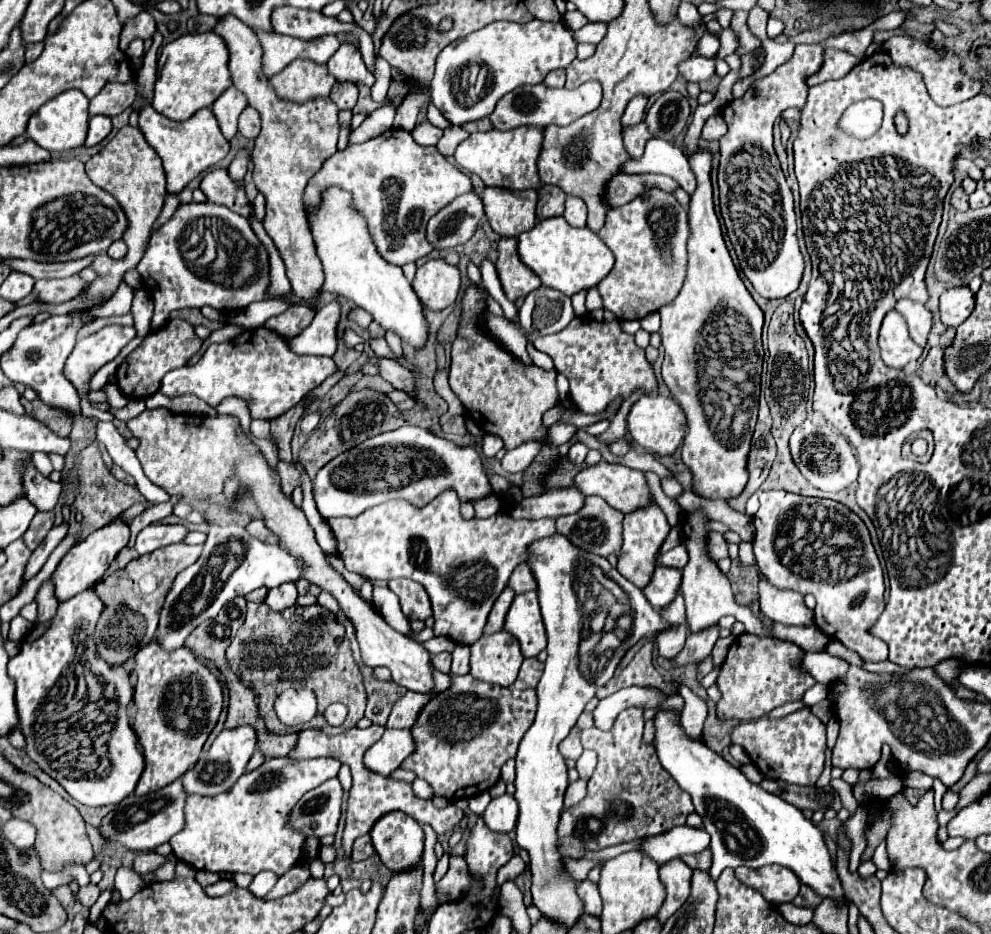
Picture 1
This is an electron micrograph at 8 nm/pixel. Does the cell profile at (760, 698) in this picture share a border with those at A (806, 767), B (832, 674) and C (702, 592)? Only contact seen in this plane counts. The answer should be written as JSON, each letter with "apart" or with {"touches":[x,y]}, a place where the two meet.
{"A":{"touches":[753,719]},"B":{"touches":[806,670]},"C":{"touches":[756,633]}}

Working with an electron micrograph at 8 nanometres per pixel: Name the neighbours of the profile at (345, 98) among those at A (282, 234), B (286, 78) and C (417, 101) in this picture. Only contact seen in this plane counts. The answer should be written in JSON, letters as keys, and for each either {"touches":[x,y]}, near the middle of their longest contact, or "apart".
{"A":{"touches":[334,103]},"B":{"touches":[332,88]},"C":"apart"}

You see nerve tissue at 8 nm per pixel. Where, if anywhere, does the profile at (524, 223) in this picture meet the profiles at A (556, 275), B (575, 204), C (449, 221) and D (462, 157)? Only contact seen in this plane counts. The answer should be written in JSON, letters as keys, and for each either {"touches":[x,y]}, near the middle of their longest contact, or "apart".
{"A":{"touches":[528,229]},"B":"apart","C":{"touches":[483,206]},"D":{"touches":[511,189]}}

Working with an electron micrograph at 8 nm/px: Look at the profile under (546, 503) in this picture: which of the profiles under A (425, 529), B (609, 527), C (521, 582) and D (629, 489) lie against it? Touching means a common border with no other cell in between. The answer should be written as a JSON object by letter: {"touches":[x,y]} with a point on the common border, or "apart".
{"A":{"touches":[525,519]},"B":{"touches":[574,512]},"C":"apart","D":{"touches":[579,491]}}

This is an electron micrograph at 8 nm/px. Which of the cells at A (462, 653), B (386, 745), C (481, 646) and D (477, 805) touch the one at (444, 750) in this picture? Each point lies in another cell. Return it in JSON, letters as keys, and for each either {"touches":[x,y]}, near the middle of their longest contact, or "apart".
{"A":{"touches":[458,674]},"B":{"touches":[413,749]},"C":{"touches":[496,684]},"D":{"touches":[478,794]}}

